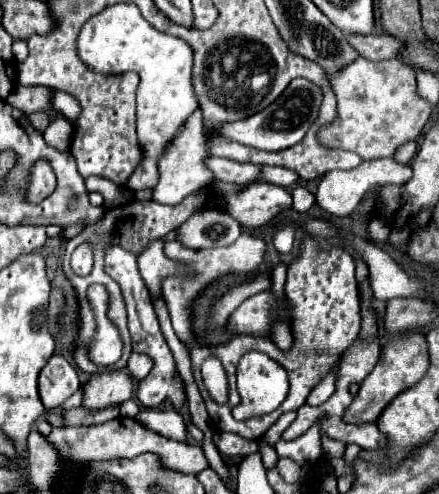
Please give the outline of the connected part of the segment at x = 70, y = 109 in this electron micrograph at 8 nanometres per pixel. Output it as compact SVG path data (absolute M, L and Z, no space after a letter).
M54 91L50 102L52 102L52 106L54 106L58 112L62 112L62 114L64 114L66 118L70 118L70 120L76 120L78 114L80 114L78 102L76 102L72 96L68 96L65 92Z

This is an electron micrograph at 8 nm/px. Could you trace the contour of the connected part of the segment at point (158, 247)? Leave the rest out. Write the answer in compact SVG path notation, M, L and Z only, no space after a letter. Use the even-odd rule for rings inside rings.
M150 242L142 256L138 254L138 268L140 268L140 274L148 286L148 290L158 296L160 294L160 282L164 276L170 276L174 272L180 274L182 266L178 262L172 262L164 256L162 252L162 242Z

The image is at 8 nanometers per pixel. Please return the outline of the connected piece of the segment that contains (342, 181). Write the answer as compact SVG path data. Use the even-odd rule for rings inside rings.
M382 158L382 160L372 160L372 162L362 162L354 170L330 170L324 174L324 178L318 184L316 192L316 202L322 210L326 210L332 216L350 216L358 202L362 200L364 192L374 186L374 184L404 184L412 176L410 166L402 166L394 158Z

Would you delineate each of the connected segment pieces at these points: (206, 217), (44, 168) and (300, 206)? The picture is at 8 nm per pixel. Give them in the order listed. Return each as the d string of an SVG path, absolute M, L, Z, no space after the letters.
M198 210L182 226L178 226L178 242L190 250L222 248L236 242L240 224L218 210Z
M44 160L34 162L32 172L30 172L28 200L34 202L34 204L38 204L46 196L50 196L50 192L54 192L54 188L56 188L56 180L54 180L54 172L52 172L50 164L46 164Z
M298 186L298 188L292 190L292 198L294 198L292 208L294 208L296 212L308 212L308 210L312 208L312 204L314 204L314 194L308 192L308 190L302 188L302 186Z

